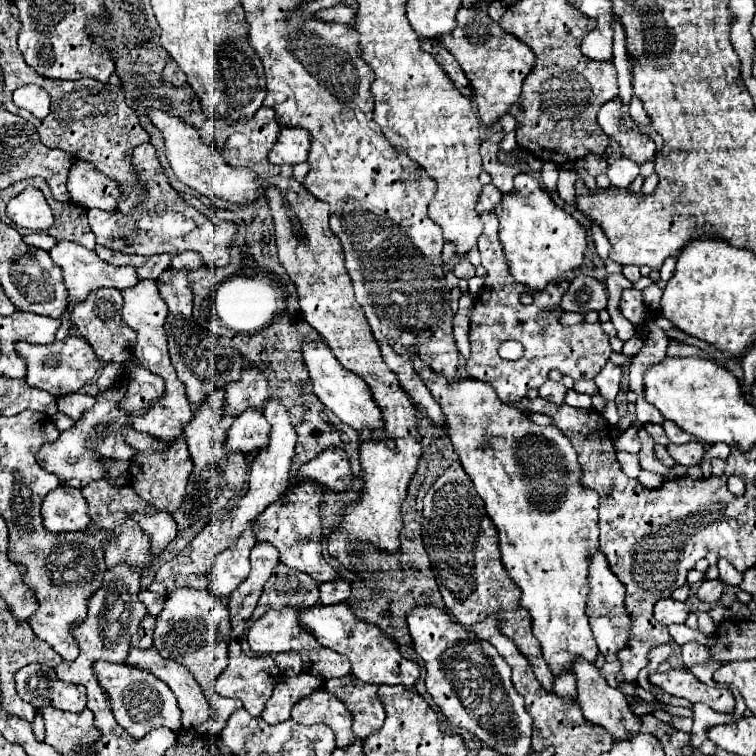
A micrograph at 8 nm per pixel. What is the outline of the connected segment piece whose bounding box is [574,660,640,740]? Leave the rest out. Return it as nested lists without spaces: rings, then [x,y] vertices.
[[[576,660],[574,664],[574,676],[578,682],[578,704],[582,708],[584,718],[590,724],[606,728],[606,732],[612,734],[614,740],[630,740],[632,734],[640,732],[640,718],[636,718],[630,710],[630,704],[622,696],[618,688],[610,688],[608,682],[600,676],[598,668],[586,660]]]

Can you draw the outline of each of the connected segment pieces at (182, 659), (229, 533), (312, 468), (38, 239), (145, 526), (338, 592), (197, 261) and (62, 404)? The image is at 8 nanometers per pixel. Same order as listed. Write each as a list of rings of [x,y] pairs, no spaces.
[[[190,588],[174,590],[166,600],[164,610],[156,618],[154,648],[160,652],[160,656],[170,658],[190,670],[190,674],[200,684],[212,708],[212,716],[204,722],[204,726],[196,730],[200,734],[220,734],[230,718],[230,704],[240,704],[240,700],[218,696],[218,692],[214,690],[216,676],[224,670],[224,664],[228,664],[228,642],[230,642],[228,608],[220,600],[214,600],[214,596],[210,596],[206,590]]]
[[[268,400],[264,404],[264,416],[270,422],[272,430],[270,430],[270,444],[256,454],[254,462],[252,462],[252,470],[250,470],[250,480],[248,480],[248,492],[244,494],[244,498],[240,498],[238,506],[228,510],[222,518],[210,522],[204,526],[202,532],[196,534],[196,538],[170,562],[166,562],[160,572],[156,574],[156,580],[166,580],[172,576],[188,576],[188,574],[208,574],[212,564],[214,564],[214,556],[232,548],[240,534],[248,528],[250,522],[256,520],[256,516],[266,510],[266,506],[270,502],[276,502],[288,488],[288,480],[290,480],[290,466],[292,466],[292,456],[294,456],[294,446],[296,446],[296,432],[290,424],[288,412],[286,408],[278,402],[278,400]]]
[[[340,448],[324,450],[314,460],[300,466],[298,476],[300,480],[314,480],[336,492],[344,492],[352,484],[348,454]]]
[[[28,234],[28,236],[24,236],[24,242],[28,246],[34,246],[34,248],[40,248],[40,250],[46,250],[46,252],[50,252],[52,246],[56,244],[56,240],[48,234]]]
[[[154,512],[154,514],[130,514],[134,522],[138,522],[140,530],[150,538],[150,552],[160,556],[166,546],[176,536],[174,518],[168,512]]]
[[[336,578],[336,580],[328,580],[328,582],[320,582],[318,590],[320,590],[318,602],[328,606],[328,604],[342,604],[350,596],[352,588],[342,578]]]
[[[182,252],[182,254],[176,254],[172,258],[172,262],[170,262],[170,268],[178,268],[178,270],[182,270],[182,268],[196,270],[200,266],[204,266],[204,260],[202,260],[202,256],[198,252]]]
[[[70,394],[70,396],[58,398],[58,410],[68,414],[70,418],[78,420],[88,408],[94,406],[94,402],[96,402],[94,396],[74,396],[74,394]]]

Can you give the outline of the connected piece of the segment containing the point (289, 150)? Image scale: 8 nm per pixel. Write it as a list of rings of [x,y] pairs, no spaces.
[[[282,128],[274,148],[268,154],[270,164],[300,164],[310,152],[310,134],[302,128]]]

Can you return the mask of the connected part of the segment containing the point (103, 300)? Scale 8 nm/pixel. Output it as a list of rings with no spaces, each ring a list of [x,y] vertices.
[[[102,288],[98,292],[92,292],[86,302],[78,304],[70,314],[68,320],[74,324],[74,328],[80,332],[80,336],[92,346],[96,356],[104,362],[118,362],[124,364],[130,360],[136,344],[136,332],[122,324],[122,294],[120,290],[108,290]]]

